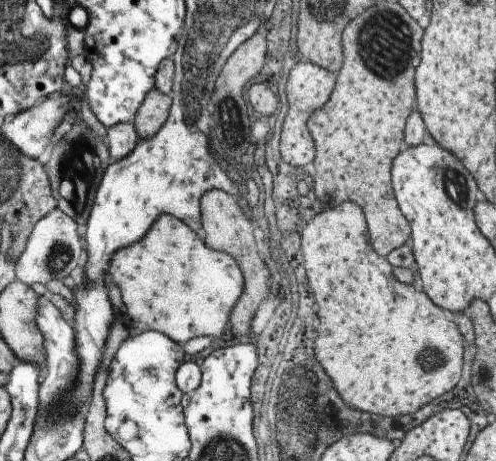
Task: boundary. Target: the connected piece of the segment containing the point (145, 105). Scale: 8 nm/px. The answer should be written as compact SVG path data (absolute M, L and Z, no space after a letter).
M152 88L142 100L133 117L133 127L139 139L150 139L166 121L171 104L170 94Z

